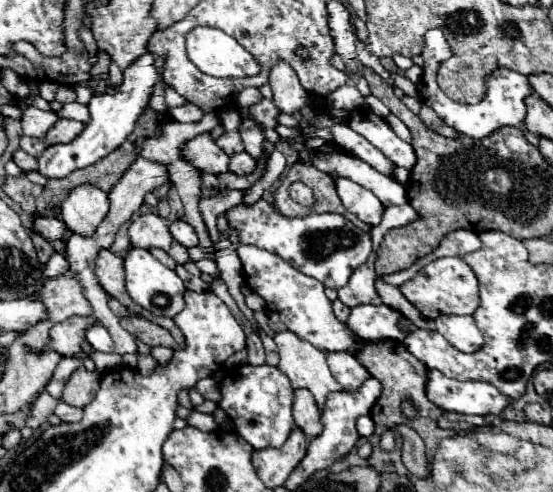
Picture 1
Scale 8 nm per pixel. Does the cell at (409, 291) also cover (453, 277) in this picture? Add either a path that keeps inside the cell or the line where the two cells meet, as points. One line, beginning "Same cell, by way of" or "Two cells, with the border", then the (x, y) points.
Same cell, by way of (419, 289), (428, 291)

